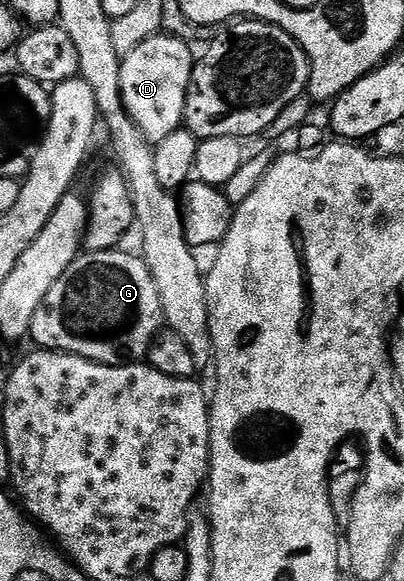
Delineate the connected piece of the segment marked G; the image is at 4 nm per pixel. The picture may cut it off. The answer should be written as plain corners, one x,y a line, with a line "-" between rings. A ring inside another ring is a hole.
89,252
77,256
74,263
54,282
50,294
38,306
30,333
35,347
53,352
69,352
87,360
110,366
122,366
143,361
151,353
156,337
165,327
162,302
158,298
158,286
146,266
143,255
132,252

